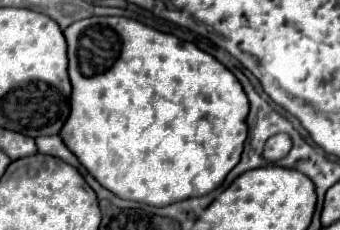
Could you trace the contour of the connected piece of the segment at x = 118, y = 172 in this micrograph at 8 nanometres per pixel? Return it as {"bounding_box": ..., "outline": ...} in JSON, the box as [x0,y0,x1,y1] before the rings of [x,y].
{"bounding_box":[60,17,250,207],"outline":[[[128,17],[80,19],[64,29],[64,37],[68,41],[68,77],[72,83],[72,97],[70,97],[70,115],[68,115],[68,121],[64,123],[64,129],[60,131],[60,137],[64,141],[64,145],[78,157],[78,161],[88,169],[88,173],[102,187],[106,187],[120,199],[164,207],[164,205],[170,205],[170,203],[176,203],[176,201],[188,199],[188,197],[206,195],[222,185],[224,177],[240,161],[242,147],[244,147],[244,141],[248,135],[246,117],[248,117],[248,109],[250,109],[250,103],[248,103],[248,97],[246,97],[242,85],[222,63],[218,63],[212,55],[200,51],[194,43],[176,41],[174,35],[156,31],[156,29],[152,29],[140,21],[128,19]]]}

